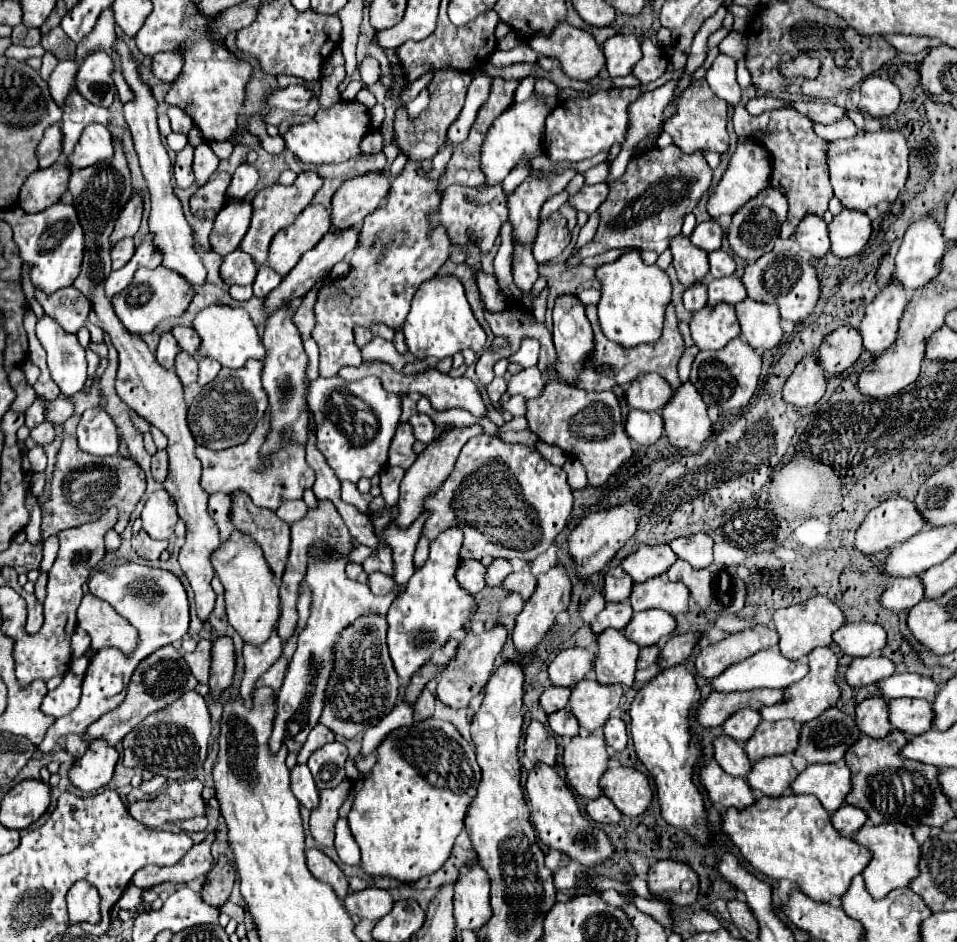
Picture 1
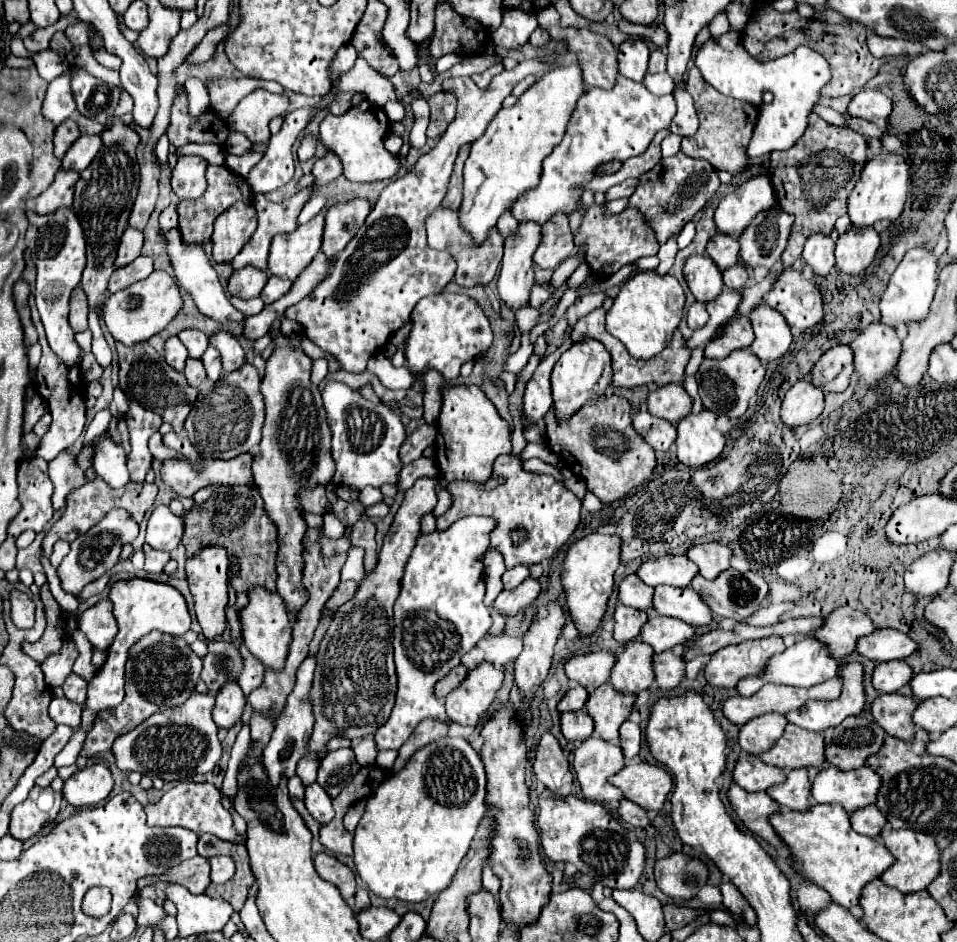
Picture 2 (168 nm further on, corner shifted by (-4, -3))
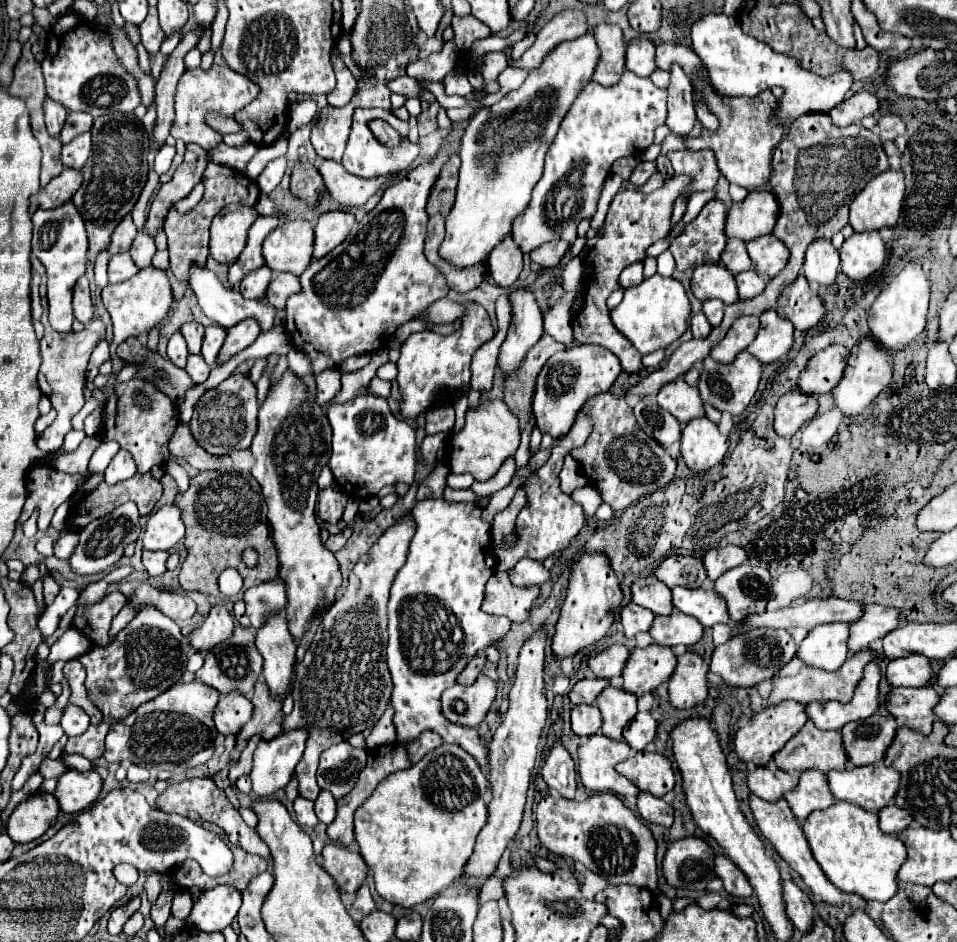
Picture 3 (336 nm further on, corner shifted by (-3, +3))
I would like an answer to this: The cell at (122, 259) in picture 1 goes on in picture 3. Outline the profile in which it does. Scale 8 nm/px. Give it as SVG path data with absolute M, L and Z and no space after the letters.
M126 215L126 217L120 221L120 225L114 229L114 235L112 235L112 243L110 243L110 247L108 247L108 253L110 253L110 255L126 253L126 251L130 249L132 241L134 241L134 237L136 237L136 225L134 225L132 217Z

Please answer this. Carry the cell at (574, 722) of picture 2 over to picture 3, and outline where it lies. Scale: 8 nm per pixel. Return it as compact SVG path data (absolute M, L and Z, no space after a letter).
M576 705L570 711L570 723L572 731L580 737L590 737L596 733L602 725L602 717L596 705Z

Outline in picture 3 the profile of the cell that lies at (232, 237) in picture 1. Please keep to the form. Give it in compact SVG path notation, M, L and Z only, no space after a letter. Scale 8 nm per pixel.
M224 205L210 225L210 255L218 263L234 263L246 245L246 233L256 217L254 207Z

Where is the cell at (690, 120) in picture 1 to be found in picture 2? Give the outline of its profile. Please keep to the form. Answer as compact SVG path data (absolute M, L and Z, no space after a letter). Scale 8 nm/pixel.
M691 67L691 71L689 71L687 91L695 99L695 109L699 115L699 129L693 137L683 137L681 151L687 157L709 161L717 171L729 171L733 177L743 175L751 165L751 159L747 157L747 145L753 135L755 123L759 117L759 109L755 105L725 97L719 91L715 91L703 79L703 75L699 73L697 67Z

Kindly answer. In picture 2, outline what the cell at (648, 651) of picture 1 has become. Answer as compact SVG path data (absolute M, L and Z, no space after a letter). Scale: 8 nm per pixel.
M673 651L655 655L655 679L663 691L671 691L685 679L685 659Z

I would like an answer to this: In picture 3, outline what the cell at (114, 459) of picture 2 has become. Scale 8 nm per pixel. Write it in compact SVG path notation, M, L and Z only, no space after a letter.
M120 449L118 455L114 455L114 459L110 461L110 465L106 467L104 471L104 481L108 485L116 485L124 479L130 479L134 477L136 473L136 465L134 465L134 459L130 457L130 453L126 453L124 449Z

